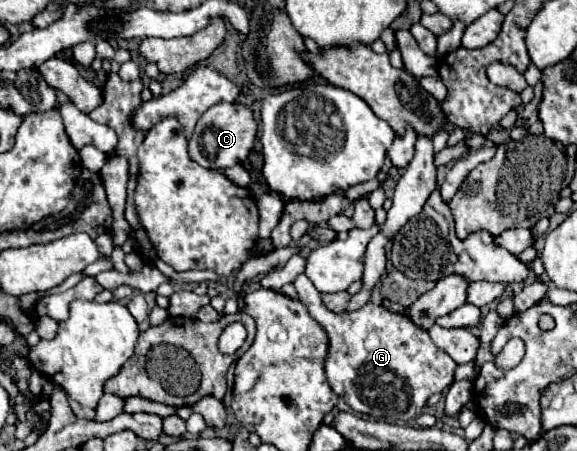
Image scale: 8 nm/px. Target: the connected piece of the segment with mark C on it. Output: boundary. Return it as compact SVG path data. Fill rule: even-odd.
M233 102L233 104L215 104L207 112L201 114L197 120L193 138L189 142L189 154L195 162L199 162L205 168L231 168L247 158L255 144L257 136L257 122L253 110L247 106Z

